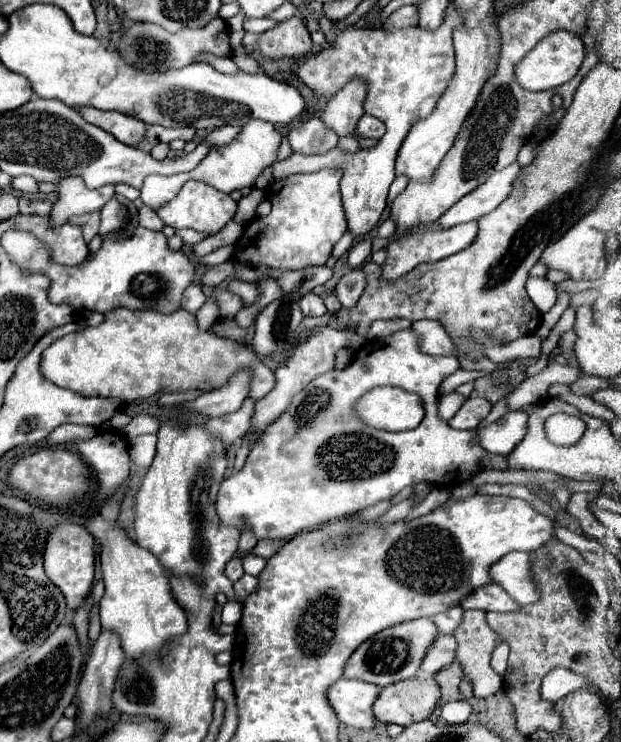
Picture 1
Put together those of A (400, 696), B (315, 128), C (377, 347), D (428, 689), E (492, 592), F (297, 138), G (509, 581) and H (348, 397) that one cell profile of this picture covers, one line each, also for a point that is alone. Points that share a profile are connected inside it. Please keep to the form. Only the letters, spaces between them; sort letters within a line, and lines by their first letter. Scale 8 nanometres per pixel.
A D
B F
C H
E
G

